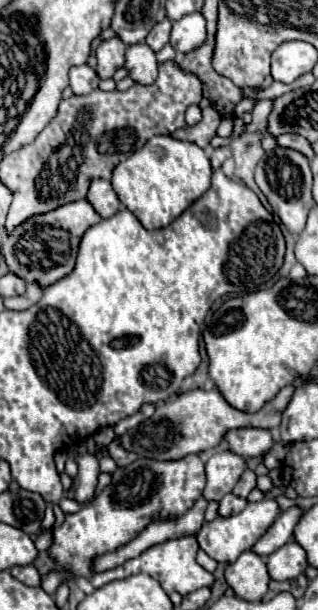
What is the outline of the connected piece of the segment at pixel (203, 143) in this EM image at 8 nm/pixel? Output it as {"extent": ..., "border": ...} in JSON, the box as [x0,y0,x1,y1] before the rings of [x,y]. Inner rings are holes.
{"extent":[172,107,220,149],"border":[[[206,107],[204,109],[204,117],[198,125],[194,127],[182,127],[178,131],[172,133],[174,139],[182,139],[182,141],[192,141],[196,143],[198,147],[206,149],[212,141],[212,137],[216,137],[216,129],[220,125],[220,113],[214,109],[214,107]]]}

